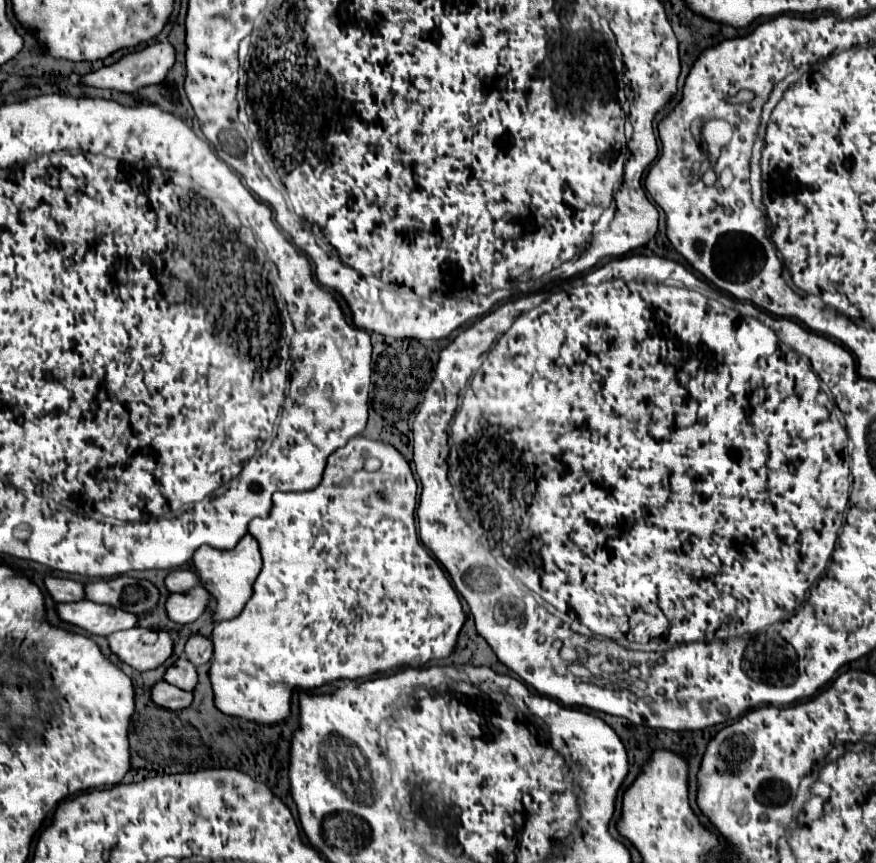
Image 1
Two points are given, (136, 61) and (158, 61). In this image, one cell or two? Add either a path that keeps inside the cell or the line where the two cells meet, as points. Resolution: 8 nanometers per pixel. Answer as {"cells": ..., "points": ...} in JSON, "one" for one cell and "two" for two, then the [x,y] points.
{"cells":"one","points":[[147,60]]}

